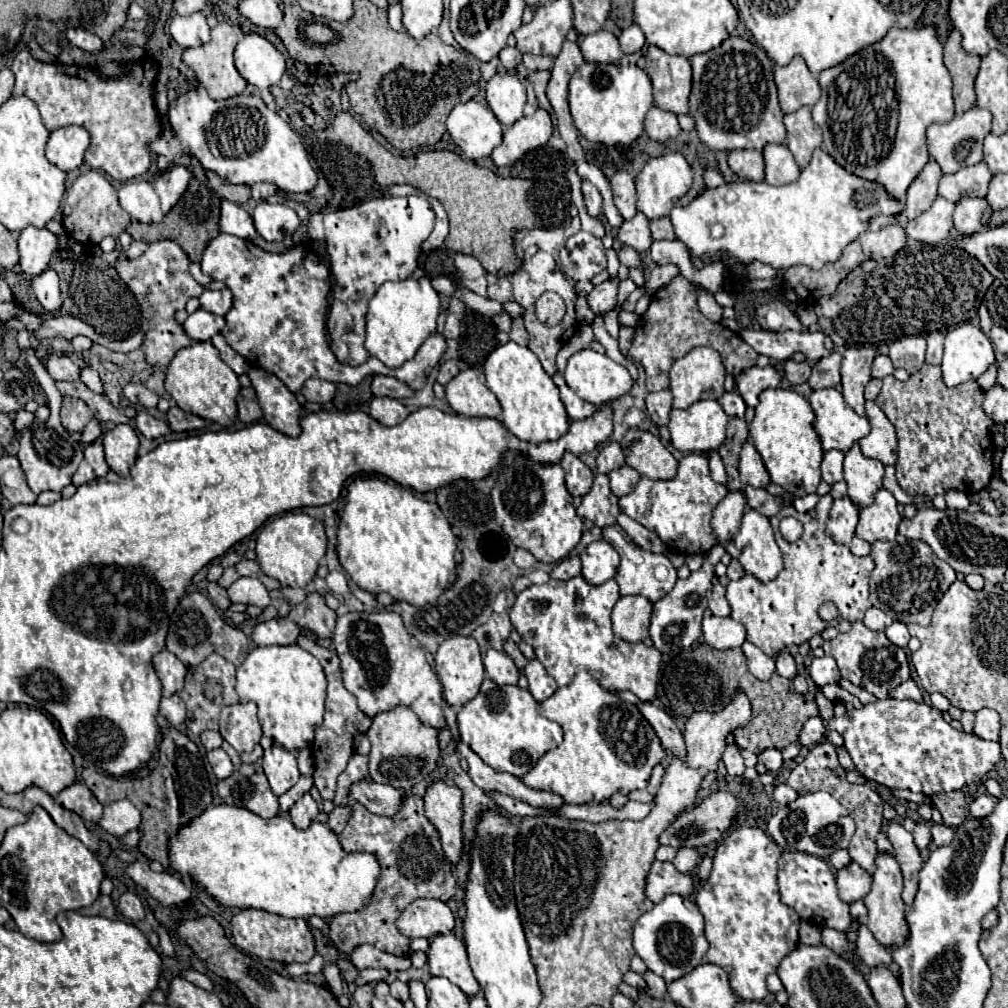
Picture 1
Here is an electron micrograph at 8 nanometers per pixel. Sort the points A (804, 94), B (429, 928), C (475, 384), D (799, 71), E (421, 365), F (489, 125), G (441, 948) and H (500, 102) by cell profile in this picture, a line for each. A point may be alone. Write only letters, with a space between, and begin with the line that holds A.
A D
B
C
E
F
G
H

